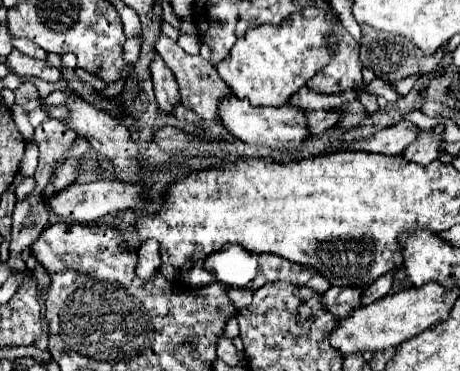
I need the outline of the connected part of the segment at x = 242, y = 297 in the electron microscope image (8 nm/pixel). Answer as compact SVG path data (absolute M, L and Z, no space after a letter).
M229 288L229 298L233 300L233 304L239 310L245 308L245 306L249 306L251 296L253 296L253 290L249 290L249 288Z

